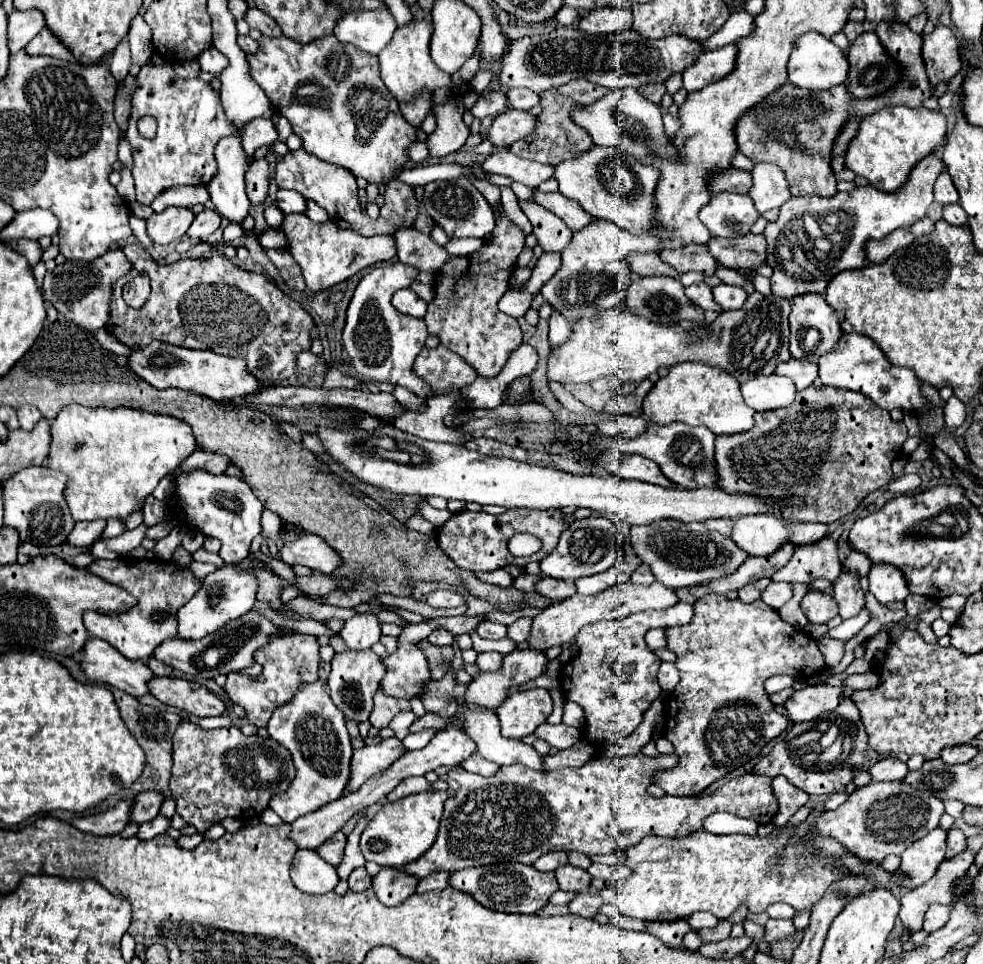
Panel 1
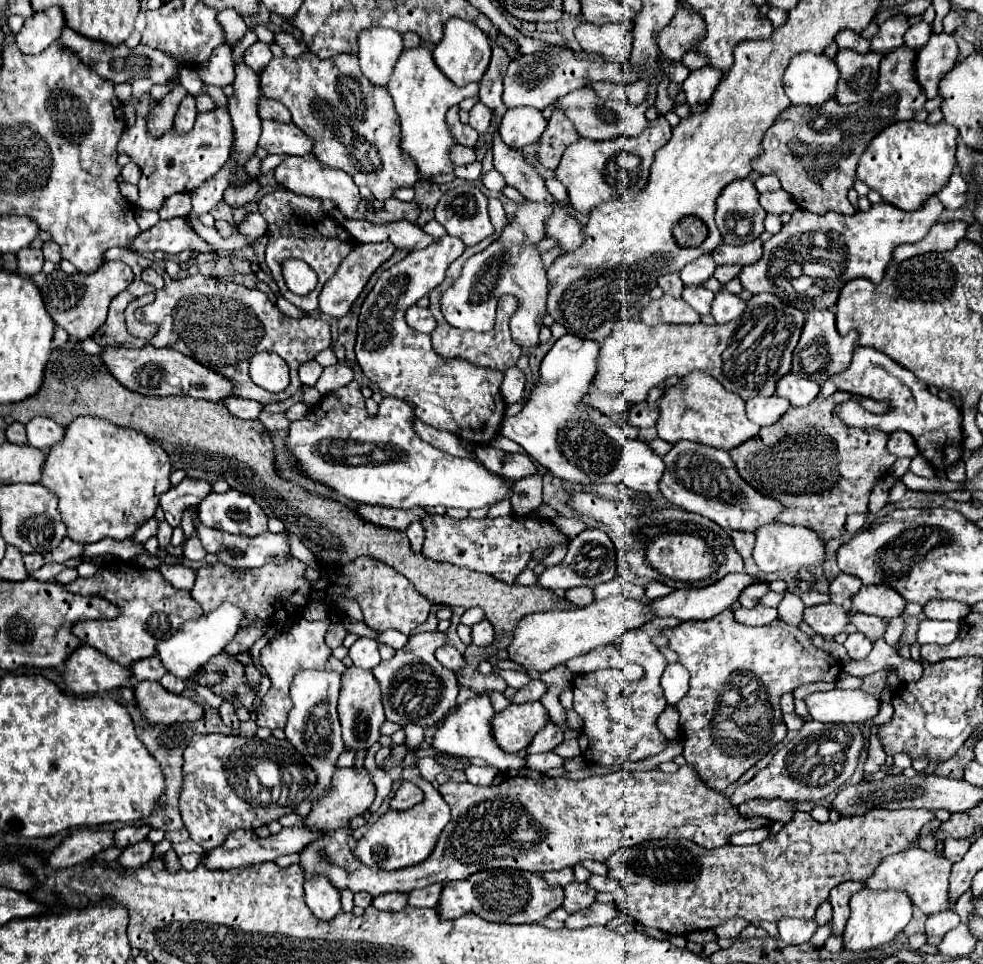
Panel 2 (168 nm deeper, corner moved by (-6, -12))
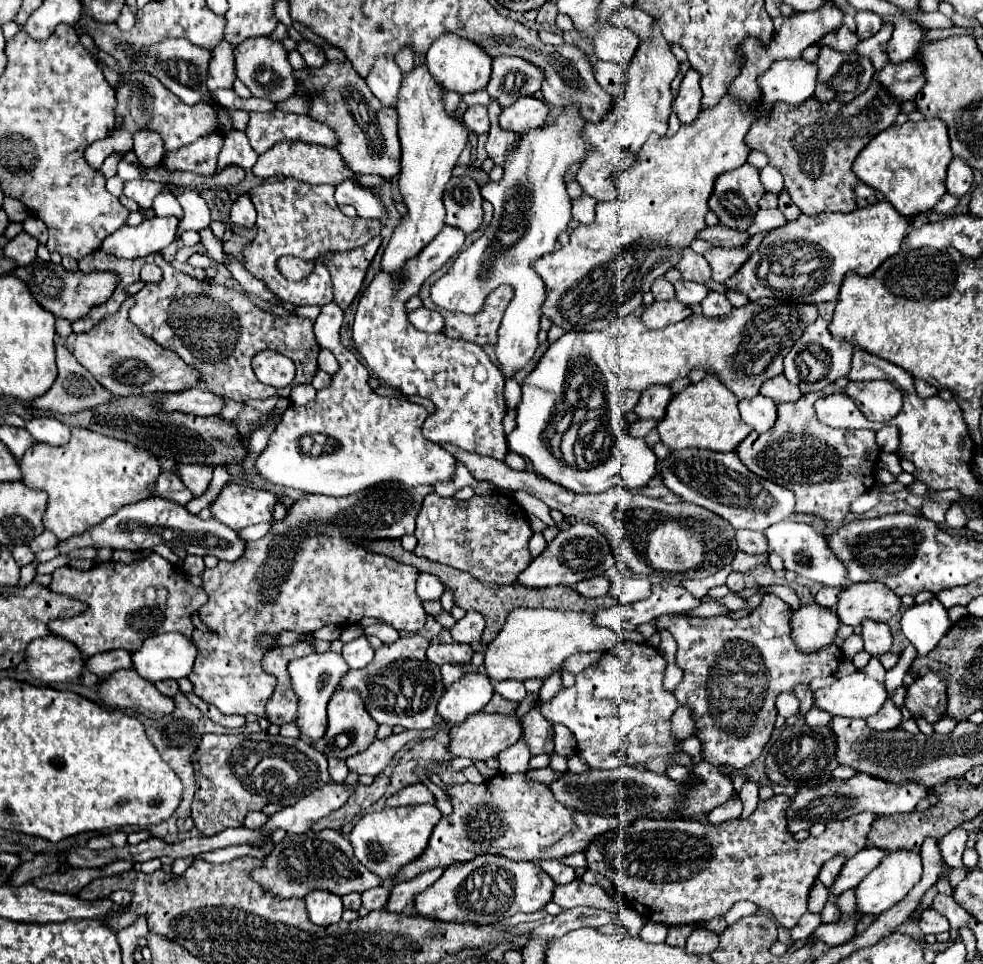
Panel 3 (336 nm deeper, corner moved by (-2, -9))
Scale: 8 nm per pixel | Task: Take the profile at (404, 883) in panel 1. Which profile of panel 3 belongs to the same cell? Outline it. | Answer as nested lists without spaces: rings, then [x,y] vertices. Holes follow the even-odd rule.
[[[387,886],[371,888],[371,890],[363,892],[361,896],[363,896],[363,906],[367,910],[381,910],[381,908],[385,908],[385,904],[389,900],[389,888]]]

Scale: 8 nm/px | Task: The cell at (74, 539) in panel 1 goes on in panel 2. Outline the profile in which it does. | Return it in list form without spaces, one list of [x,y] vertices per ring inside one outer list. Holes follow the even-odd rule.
[[[69,537],[63,539],[63,543],[59,543],[59,547],[55,547],[53,551],[49,551],[49,559],[55,561],[55,563],[63,563],[71,557],[77,557],[83,553],[83,545],[81,543],[75,543],[71,541]]]

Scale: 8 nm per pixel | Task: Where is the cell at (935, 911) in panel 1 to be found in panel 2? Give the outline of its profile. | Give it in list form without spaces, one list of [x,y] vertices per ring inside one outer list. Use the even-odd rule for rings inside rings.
[[[941,911],[941,913],[935,913],[935,915],[927,917],[925,933],[943,937],[947,931],[955,929],[957,925],[959,925],[959,915],[955,911]]]

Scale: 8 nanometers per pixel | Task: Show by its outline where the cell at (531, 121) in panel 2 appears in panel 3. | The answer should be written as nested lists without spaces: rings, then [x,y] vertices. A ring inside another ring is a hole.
[[[525,96],[515,100],[515,104],[503,108],[499,116],[499,126],[503,130],[525,134],[529,130],[541,128],[545,124],[545,118],[547,118],[547,104],[533,96]]]

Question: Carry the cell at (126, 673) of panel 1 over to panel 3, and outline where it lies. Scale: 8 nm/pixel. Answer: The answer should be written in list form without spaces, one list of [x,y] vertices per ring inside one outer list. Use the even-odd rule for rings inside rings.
[[[47,636],[33,640],[27,648],[27,666],[41,682],[73,682],[85,670],[85,656],[69,640]]]

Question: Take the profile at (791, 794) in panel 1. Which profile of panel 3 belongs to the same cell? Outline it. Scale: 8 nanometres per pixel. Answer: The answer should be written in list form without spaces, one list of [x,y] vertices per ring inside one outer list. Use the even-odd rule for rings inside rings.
[[[735,798],[735,800],[729,800],[727,804],[723,804],[723,808],[717,808],[715,812],[709,812],[707,820],[711,820],[713,824],[723,824],[723,820],[739,818],[741,810],[743,810],[743,802],[739,798]]]

